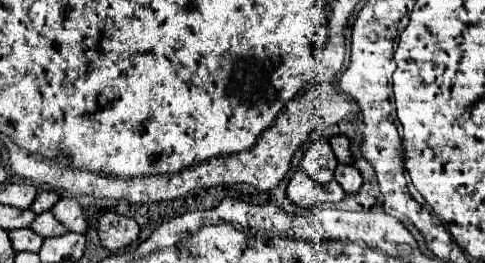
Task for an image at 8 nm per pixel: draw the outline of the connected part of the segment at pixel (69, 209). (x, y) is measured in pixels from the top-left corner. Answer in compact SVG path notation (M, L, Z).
M60 198L54 208L52 208L54 216L70 230L70 232L80 232L84 234L86 232L86 216L84 216L84 210L82 206L74 200L74 198Z

